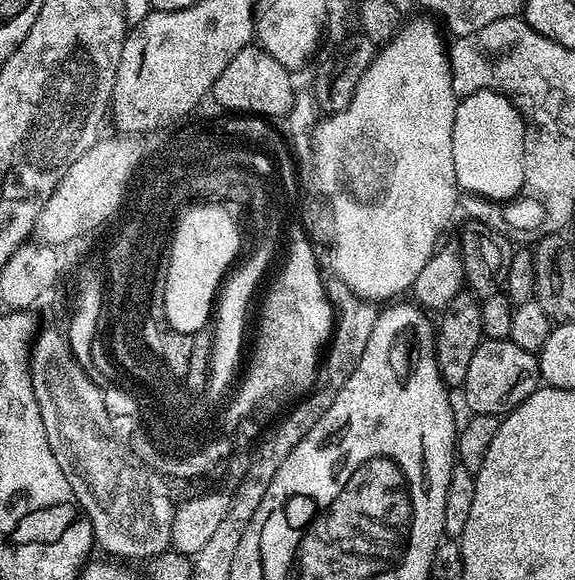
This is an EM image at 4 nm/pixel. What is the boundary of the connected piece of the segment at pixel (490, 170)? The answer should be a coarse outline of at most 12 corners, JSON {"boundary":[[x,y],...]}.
{"boundary":[[463,97],[453,122],[458,187],[515,199],[528,125],[509,97]]}

